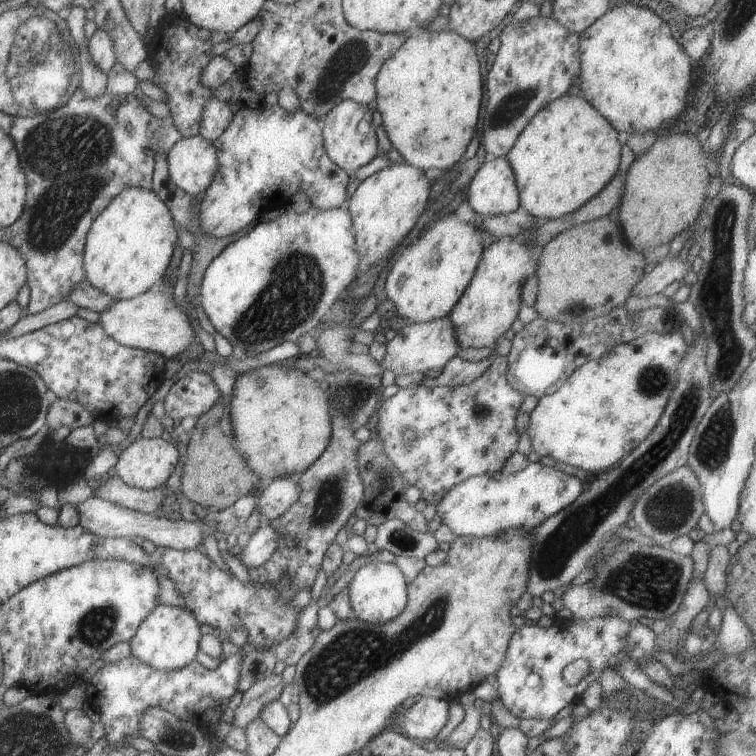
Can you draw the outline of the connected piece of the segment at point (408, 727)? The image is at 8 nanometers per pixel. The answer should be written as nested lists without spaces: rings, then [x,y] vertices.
[[[420,697],[399,711],[391,727],[416,742],[435,741],[437,732],[445,726],[447,718],[449,718],[448,701],[435,697]]]

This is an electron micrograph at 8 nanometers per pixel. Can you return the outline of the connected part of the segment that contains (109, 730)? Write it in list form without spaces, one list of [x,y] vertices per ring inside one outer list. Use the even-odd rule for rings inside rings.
[[[237,652],[234,655],[225,657],[222,662],[214,670],[209,670],[197,663],[193,659],[185,668],[181,670],[170,670],[169,672],[161,672],[161,670],[153,670],[149,668],[148,664],[143,664],[138,658],[133,655],[119,660],[114,663],[103,663],[103,666],[99,668],[91,680],[87,682],[87,688],[85,688],[85,702],[91,708],[97,708],[99,710],[99,720],[103,724],[105,733],[102,738],[107,738],[109,744],[117,744],[117,746],[126,746],[125,738],[127,736],[136,736],[139,732],[137,728],[137,722],[139,722],[139,716],[147,710],[147,708],[163,708],[167,712],[171,712],[173,716],[177,716],[179,720],[189,720],[193,722],[195,726],[199,726],[209,736],[209,743],[212,744],[213,749],[220,746],[223,738],[229,732],[231,726],[227,720],[228,707],[227,702],[229,698],[237,692],[237,680],[240,671],[240,664],[242,661],[241,652]]]

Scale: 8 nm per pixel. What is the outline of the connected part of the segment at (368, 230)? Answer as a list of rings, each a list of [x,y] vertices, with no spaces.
[[[393,163],[389,168],[378,170],[375,174],[371,174],[369,178],[360,181],[355,192],[347,198],[344,207],[348,209],[355,237],[355,252],[359,256],[359,264],[357,264],[357,274],[363,274],[367,268],[371,268],[375,262],[379,260],[389,260],[397,246],[399,246],[413,228],[417,218],[423,210],[429,205],[431,192],[431,181],[425,177],[424,171],[417,167],[406,164]]]

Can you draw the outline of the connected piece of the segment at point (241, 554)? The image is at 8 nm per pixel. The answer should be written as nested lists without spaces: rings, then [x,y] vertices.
[[[261,523],[260,527],[250,534],[244,547],[236,548],[235,555],[246,568],[263,564],[277,548],[277,532],[270,523]]]

